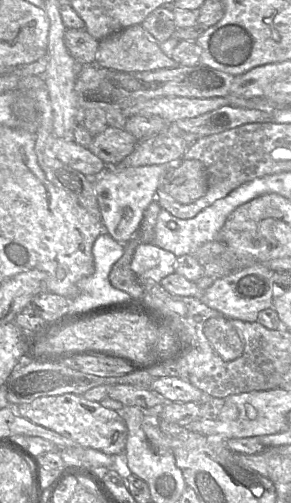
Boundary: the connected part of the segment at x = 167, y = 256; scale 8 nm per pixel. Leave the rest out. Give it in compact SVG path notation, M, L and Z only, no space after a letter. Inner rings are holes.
M140 243L133 254L131 269L139 280L152 279L159 283L175 272L176 259L168 250L152 243Z

